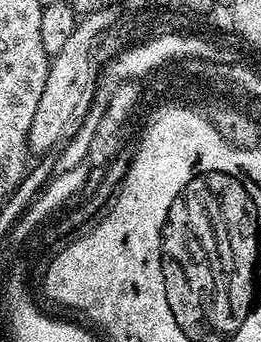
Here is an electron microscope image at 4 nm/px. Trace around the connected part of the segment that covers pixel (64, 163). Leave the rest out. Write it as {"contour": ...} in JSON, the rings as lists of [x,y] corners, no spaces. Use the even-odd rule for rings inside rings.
{"contour":[[[165,37],[165,39],[159,39],[159,41],[153,41],[141,49],[135,49],[130,51],[127,46],[119,50],[120,52],[113,56],[104,66],[100,66],[100,78],[98,81],[98,87],[95,90],[93,103],[90,105],[90,109],[83,119],[82,124],[72,134],[72,137],[64,144],[65,149],[61,155],[56,159],[52,172],[55,175],[71,171],[79,167],[79,164],[85,160],[90,149],[91,141],[93,141],[93,135],[97,124],[101,121],[101,117],[110,102],[111,93],[115,90],[115,87],[125,79],[130,78],[131,75],[139,75],[139,73],[145,73],[147,69],[151,69],[153,65],[161,63],[163,59],[169,59],[169,57],[179,57],[179,55],[203,55],[203,57],[219,57],[208,43],[203,41],[195,41],[195,39],[181,39],[181,37]]]}

